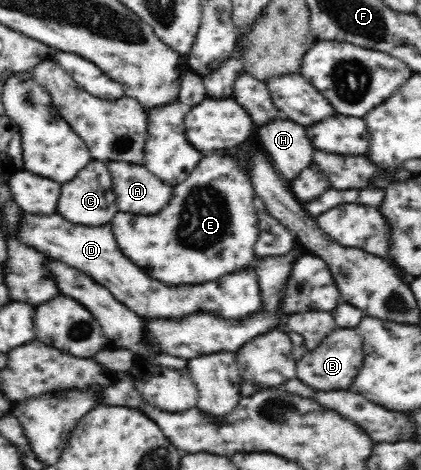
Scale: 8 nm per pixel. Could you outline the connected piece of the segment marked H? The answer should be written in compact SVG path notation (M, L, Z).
M278 113L255 130L260 148L269 156L275 170L288 181L311 164L313 145L307 140L305 126Z

